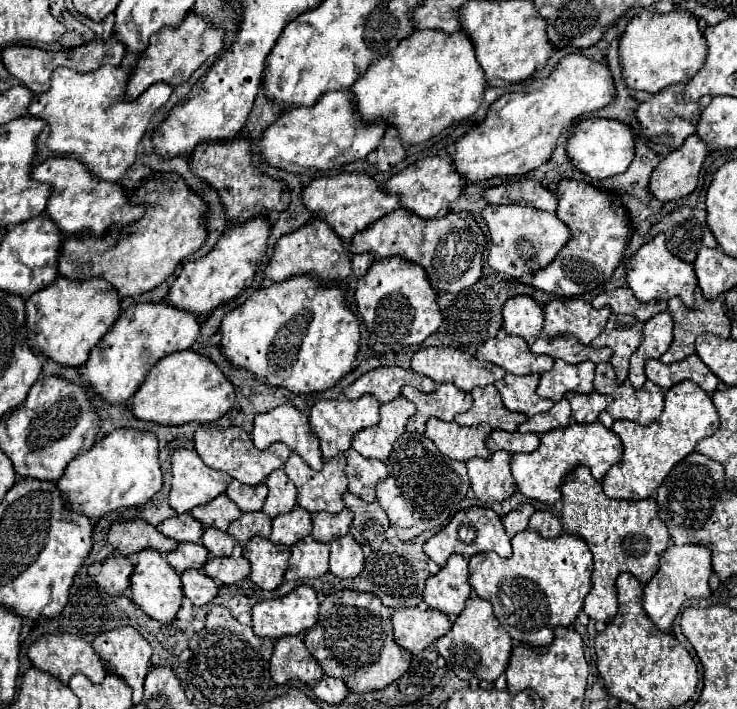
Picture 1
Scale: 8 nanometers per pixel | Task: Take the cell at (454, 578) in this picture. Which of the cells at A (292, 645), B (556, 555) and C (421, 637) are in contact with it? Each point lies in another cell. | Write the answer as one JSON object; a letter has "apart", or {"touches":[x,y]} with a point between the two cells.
{"A":"apart","B":{"touches":[467,576]},"C":{"touches":[438,610]}}

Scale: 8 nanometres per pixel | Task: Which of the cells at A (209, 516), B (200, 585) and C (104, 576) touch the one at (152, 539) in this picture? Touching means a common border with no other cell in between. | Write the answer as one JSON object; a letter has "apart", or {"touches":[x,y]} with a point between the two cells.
{"A":"apart","B":"apart","C":{"touches":[122,554]}}

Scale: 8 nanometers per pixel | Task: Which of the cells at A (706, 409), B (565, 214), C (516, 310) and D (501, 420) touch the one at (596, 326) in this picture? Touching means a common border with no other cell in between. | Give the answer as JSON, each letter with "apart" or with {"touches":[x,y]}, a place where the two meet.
{"A":"apart","B":{"touches":[567,297]},"C":{"touches":[543,319]},"D":"apart"}

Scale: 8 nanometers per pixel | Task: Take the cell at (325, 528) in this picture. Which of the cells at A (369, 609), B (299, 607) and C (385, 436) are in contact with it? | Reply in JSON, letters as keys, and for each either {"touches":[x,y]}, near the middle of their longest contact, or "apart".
{"A":"apart","B":"apart","C":"apart"}

